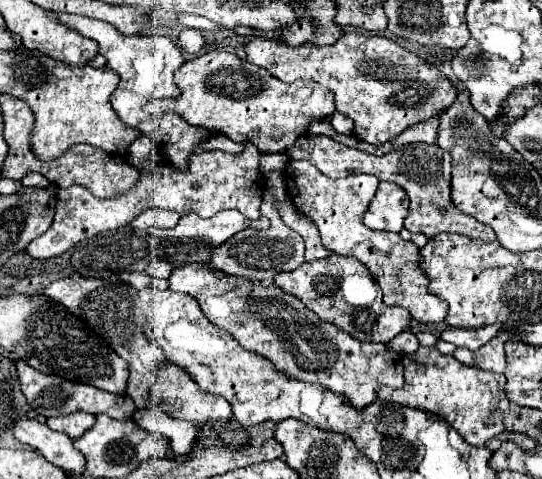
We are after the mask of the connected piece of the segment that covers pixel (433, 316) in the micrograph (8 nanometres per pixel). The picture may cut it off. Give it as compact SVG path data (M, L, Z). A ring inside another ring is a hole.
M291 160L287 164L287 182L293 204L313 220L319 228L323 246L333 254L343 254L361 260L383 292L383 302L389 306L401 306L423 324L439 324L447 316L445 300L439 300L427 290L427 276L419 268L419 248L411 240L403 240L393 232L375 232L363 224L363 216L375 198L379 180L375 176L359 174L339 180L323 176L311 162Z

